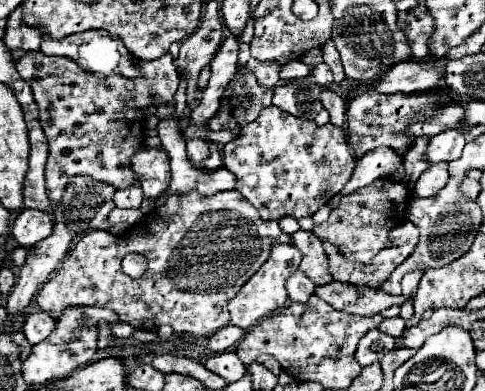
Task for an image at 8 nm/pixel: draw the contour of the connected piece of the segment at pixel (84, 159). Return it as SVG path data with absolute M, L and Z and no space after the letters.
M44 54L24 56L24 60L20 60L20 64L16 64L16 70L20 72L20 76L32 88L34 100L40 110L40 124L42 124L46 140L48 140L50 156L46 162L46 192L48 192L50 200L58 202L68 180L76 174L84 174L94 180L106 182L118 190L134 184L136 174L130 168L130 158L134 152L134 144L136 144L136 148L144 146L144 120L146 120L138 112L138 108L150 106L156 100L172 102L178 82L180 82L170 54L162 56L160 60L152 60L152 64L140 64L140 60L136 60L136 64L144 72L144 76L140 76L136 80L128 80L124 76L106 76L106 78L96 76L92 72L84 72L76 62L72 62L68 58L52 58L52 56L44 56Z

